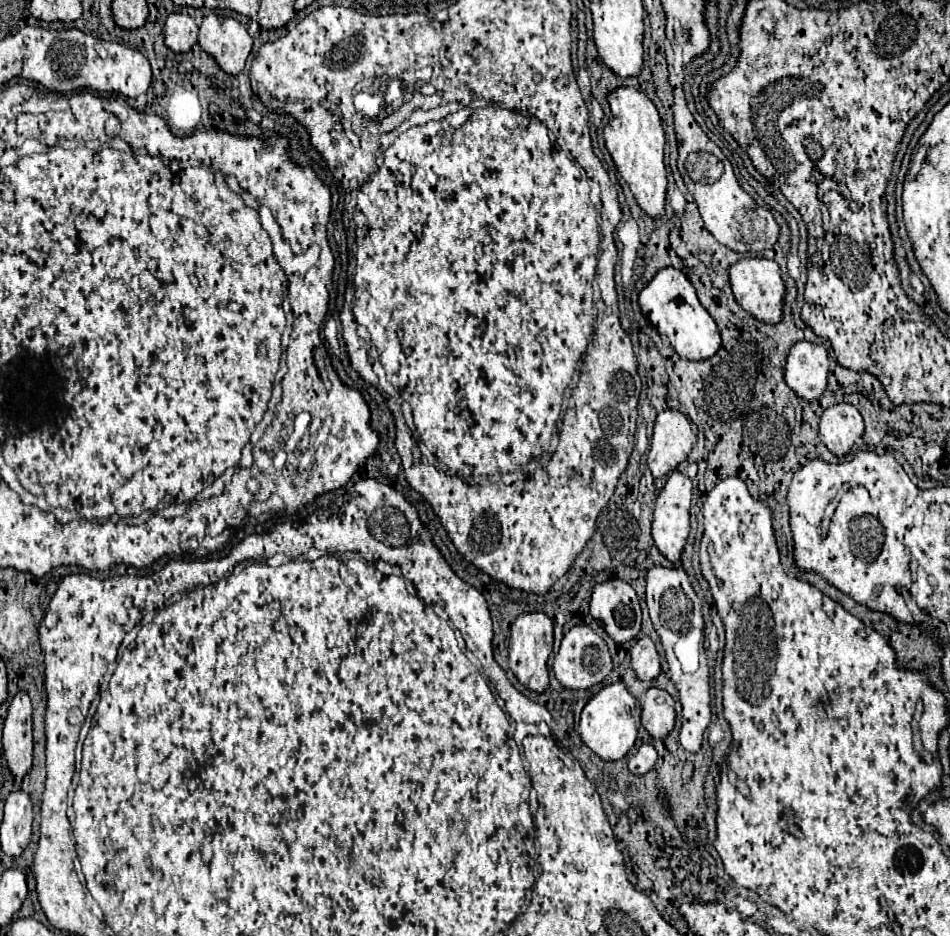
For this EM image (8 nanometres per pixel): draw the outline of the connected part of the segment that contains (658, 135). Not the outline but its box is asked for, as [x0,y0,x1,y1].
[604,87,666,217]

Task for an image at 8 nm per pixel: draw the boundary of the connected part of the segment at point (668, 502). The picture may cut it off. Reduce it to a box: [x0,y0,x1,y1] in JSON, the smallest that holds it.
[652,471,692,561]

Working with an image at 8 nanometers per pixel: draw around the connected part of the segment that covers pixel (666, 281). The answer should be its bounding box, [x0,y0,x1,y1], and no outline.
[638,267,720,359]

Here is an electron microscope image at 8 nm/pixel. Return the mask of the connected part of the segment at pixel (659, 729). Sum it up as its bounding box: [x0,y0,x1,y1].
[642,687,674,739]

